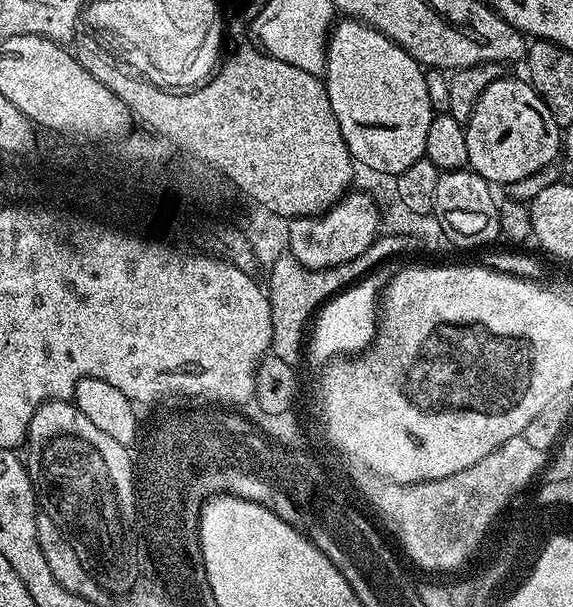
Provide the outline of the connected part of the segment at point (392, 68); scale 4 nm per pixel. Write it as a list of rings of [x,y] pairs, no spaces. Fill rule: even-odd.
[[[359,19],[338,21],[331,26],[326,41],[328,65],[324,68],[322,80],[328,92],[330,107],[338,119],[342,139],[346,139],[346,147],[357,166],[365,165],[376,173],[389,175],[406,171],[410,163],[418,163],[424,157],[426,131],[430,131],[434,116],[430,94],[426,91],[425,70],[401,45],[391,41],[387,33],[380,33]]]

